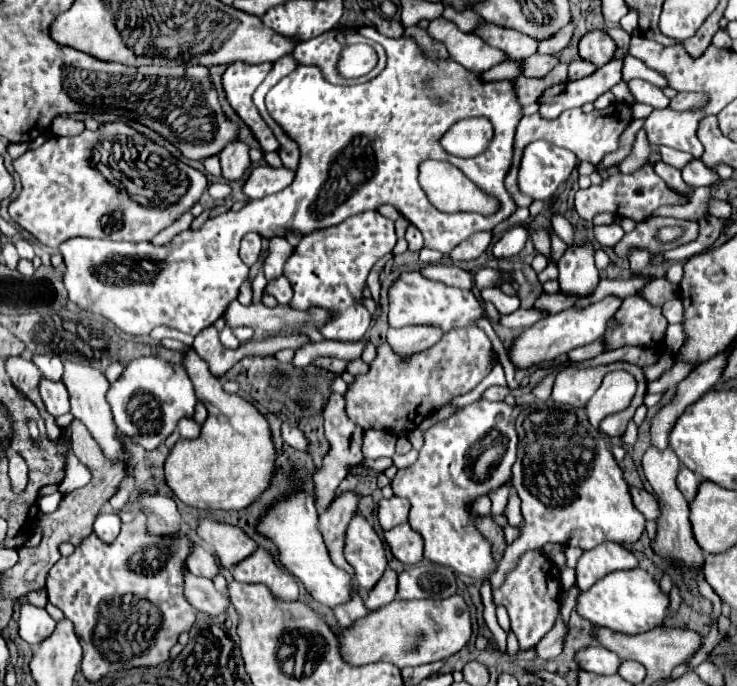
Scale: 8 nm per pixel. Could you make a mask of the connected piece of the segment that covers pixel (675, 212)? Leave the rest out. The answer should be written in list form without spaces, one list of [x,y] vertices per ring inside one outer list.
[[[712,186],[698,187],[693,192],[692,199],[687,204],[676,206],[662,206],[658,210],[656,210],[656,212],[654,212],[652,216],[649,216],[648,218],[655,216],[663,216],[663,217],[675,217],[683,220],[696,221],[708,213],[708,205],[709,200],[711,198],[711,188]]]

